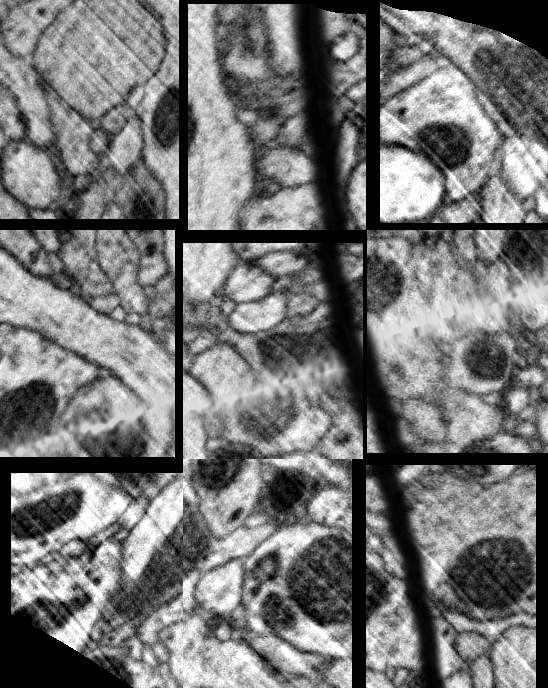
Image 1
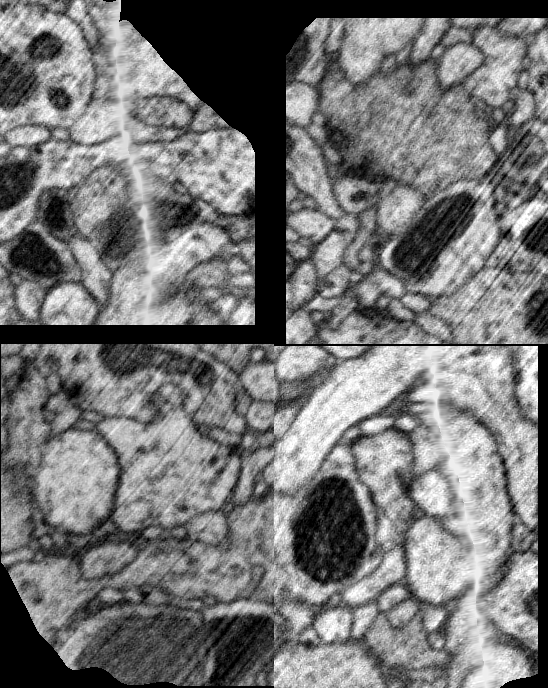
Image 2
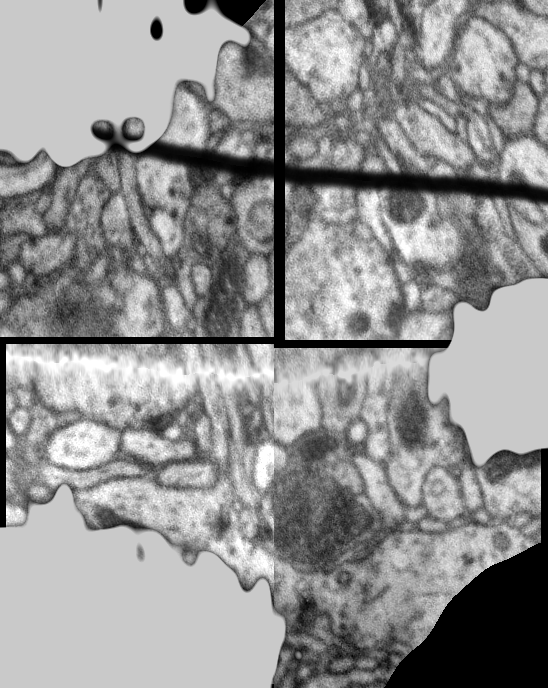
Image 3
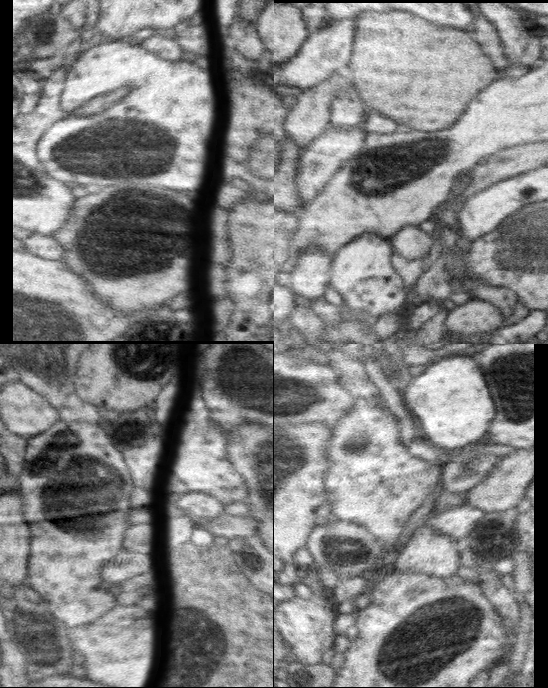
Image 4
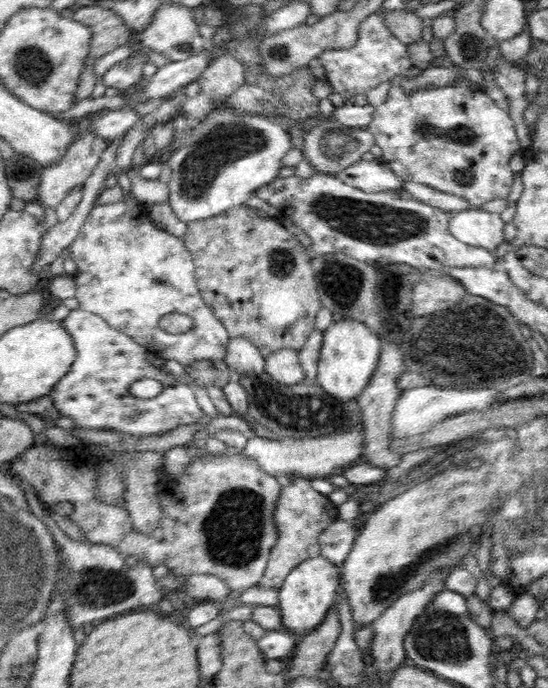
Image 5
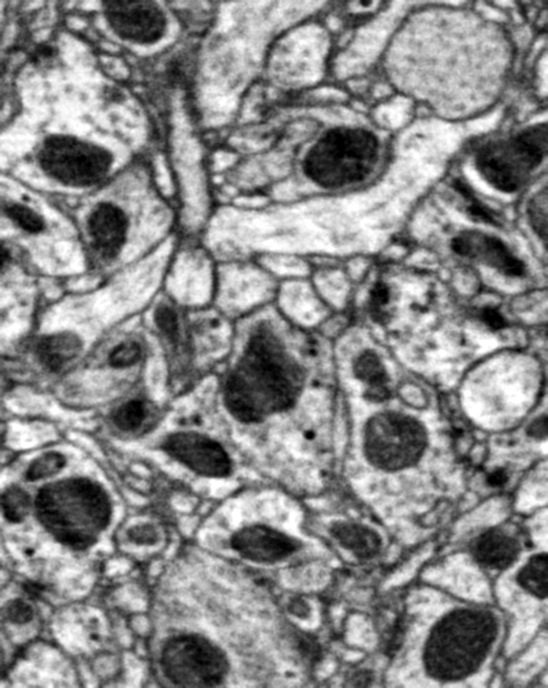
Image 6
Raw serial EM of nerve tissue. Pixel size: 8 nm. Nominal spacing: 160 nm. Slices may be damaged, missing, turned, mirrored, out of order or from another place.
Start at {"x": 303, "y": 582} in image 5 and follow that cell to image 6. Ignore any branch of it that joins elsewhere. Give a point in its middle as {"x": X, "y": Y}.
{"x": 299, "y": 61}

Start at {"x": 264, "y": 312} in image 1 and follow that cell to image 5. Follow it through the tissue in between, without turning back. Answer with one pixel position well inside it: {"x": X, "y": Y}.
{"x": 240, "y": 355}

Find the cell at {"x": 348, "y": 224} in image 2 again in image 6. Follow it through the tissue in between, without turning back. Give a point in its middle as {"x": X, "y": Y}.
{"x": 404, "y": 573}

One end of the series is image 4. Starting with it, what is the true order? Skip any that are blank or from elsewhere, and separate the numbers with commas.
4, 1, 6, 2, 5, 3

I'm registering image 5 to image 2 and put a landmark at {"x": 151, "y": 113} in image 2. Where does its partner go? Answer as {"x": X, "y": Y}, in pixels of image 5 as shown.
{"x": 541, "y": 265}

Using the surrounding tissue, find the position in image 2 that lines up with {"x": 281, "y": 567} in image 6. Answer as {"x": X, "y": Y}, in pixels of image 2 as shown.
{"x": 418, "y": 216}

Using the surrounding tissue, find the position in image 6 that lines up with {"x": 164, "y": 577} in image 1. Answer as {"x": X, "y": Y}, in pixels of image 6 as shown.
{"x": 9, "y": 351}

